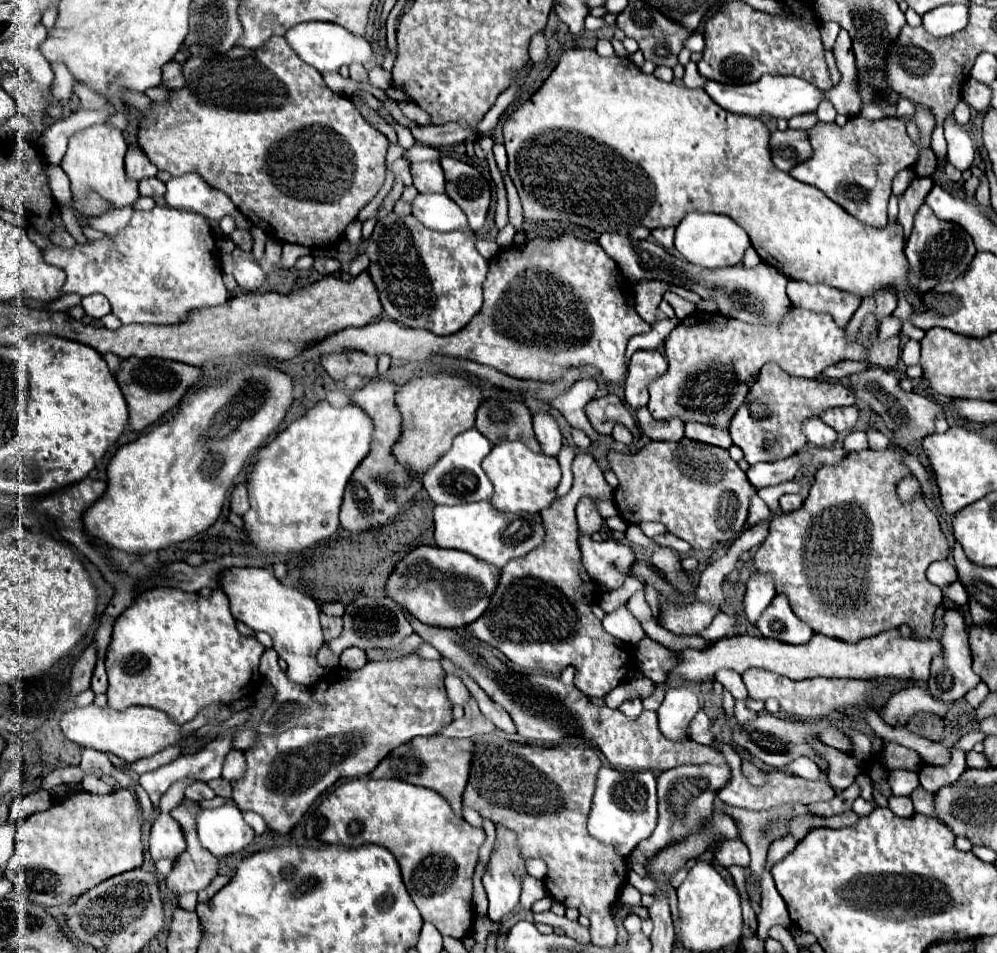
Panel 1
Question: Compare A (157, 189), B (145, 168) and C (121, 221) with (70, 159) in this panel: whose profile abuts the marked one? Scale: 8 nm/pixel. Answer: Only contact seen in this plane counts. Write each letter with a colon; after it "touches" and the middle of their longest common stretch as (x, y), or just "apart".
A: touches (138, 188)
B: touches (124, 167)
C: touches (121, 207)

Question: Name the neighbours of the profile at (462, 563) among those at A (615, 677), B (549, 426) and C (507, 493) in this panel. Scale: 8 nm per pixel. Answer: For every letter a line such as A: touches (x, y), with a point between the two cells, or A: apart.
A: touches (488, 602)
B: apart
C: apart

